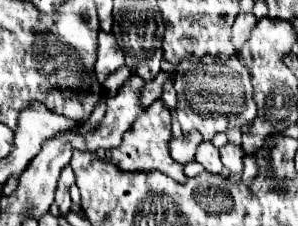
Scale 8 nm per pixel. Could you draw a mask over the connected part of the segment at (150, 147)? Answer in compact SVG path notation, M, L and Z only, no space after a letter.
M160 99L154 101L142 115L138 115L138 119L126 131L120 147L108 149L108 151L106 149L98 149L98 157L112 161L122 171L154 171L156 169L156 171L162 171L164 175L172 177L174 181L184 183L186 181L184 167L180 163L176 163L170 157L170 153L168 153L168 141L172 139L170 119L172 119L172 113L164 107L164 103Z

